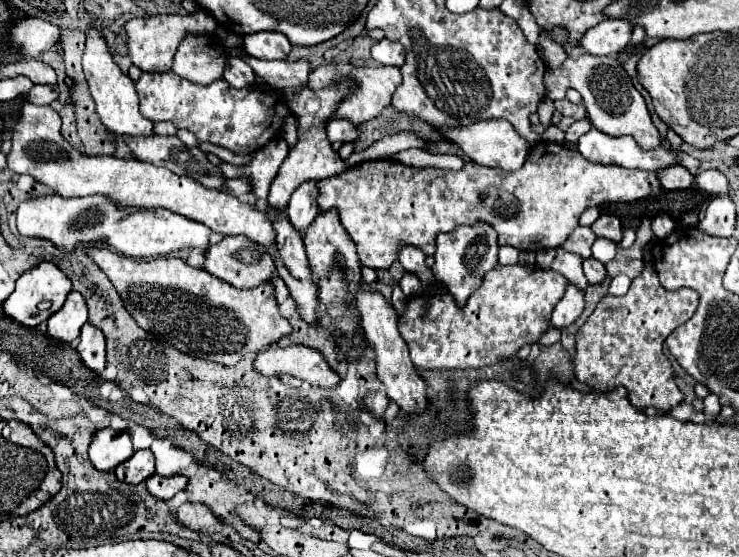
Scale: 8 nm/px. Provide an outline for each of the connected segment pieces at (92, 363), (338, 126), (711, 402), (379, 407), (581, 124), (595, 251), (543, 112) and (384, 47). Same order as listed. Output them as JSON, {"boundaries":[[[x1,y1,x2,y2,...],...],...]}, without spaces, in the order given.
{"boundaries":[[[84,325,78,337,78,345,76,351,82,359,82,363,94,371,94,373,102,373,106,367,106,341,104,335,98,327,94,325]],[[334,119,330,121,330,141,340,143,354,143,358,139,358,125,348,119]],[[708,395,708,397,704,399,704,415,706,415,706,423,708,423,708,421,710,421,710,423,716,423,716,419,718,419,718,415,720,415,720,409,722,409,720,399,714,397,714,395]],[[382,391,380,393,370,393,370,395,366,395,364,403,372,411,372,415,376,415,378,419,382,419,384,417,384,411,386,411,386,405,388,405,388,397]],[[588,117,573,122,565,132,564,144,576,143,584,133,587,133,590,130,590,128,591,123]],[[598,237,594,241,594,245,592,245,592,257,594,259,598,259,600,263,608,263,614,259,614,255,616,255,616,243,614,241,602,239,602,237]],[[542,99,536,113,538,113,538,117,540,117,540,123,542,123,544,127,550,127,550,119,552,119,552,113,554,113,554,101]],[[378,41,374,43,372,47,372,57,382,63,382,65,396,65,400,67,406,59,406,53,404,53,404,47,400,43,394,43,394,41]]]}

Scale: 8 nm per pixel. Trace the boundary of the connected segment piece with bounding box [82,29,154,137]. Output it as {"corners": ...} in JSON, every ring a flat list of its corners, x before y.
{"corners":[[96,29,88,31,88,41,86,41,82,65,84,65,84,75,86,75,86,81,90,85,94,105,96,105,96,113,110,133,126,135,126,137,154,135,154,123,146,121,146,117,142,117,138,111,138,95,134,93,132,79,118,69,112,55,108,53,108,45,106,45,102,33]]}

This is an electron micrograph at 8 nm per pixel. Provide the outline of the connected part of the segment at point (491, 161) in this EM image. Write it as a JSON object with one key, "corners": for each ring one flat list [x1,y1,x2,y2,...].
{"corners":[[482,119,468,127,440,127,436,129,444,139,452,141,456,147,464,151,474,163,486,167,500,167,500,169,520,169,522,161,526,161,526,153,530,153,530,143,506,121,506,119]]}

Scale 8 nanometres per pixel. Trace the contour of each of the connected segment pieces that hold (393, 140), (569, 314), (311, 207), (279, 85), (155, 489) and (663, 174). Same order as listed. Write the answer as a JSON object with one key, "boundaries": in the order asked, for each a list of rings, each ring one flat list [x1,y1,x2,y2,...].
{"boundaries":[[[392,133,392,135,384,135,380,141,376,141,374,145,370,145,368,149,364,149,360,153,354,151,344,163,348,167,352,167,352,165,358,165,358,163,364,163,364,161,388,159,394,153,400,153,404,149,410,149,410,147,422,149,424,145,428,145,428,143,424,139,420,139,418,135,414,135,414,133]],[[568,285,566,295,562,297,562,301,552,311,550,325,556,327,556,329,564,329,564,327,572,325,580,317,582,309,584,309,584,293,578,291,576,287]],[[308,181,306,185,300,185,294,191,294,197,290,199,290,205,286,209,288,221,300,235,310,227,310,223,318,215,318,205,316,205,314,193,316,193,316,181]],[[244,55,244,59,248,61,248,65,252,67,252,71,260,77,264,77,272,87,276,89,286,89,286,87,302,87,308,81,308,73,310,73,310,65,306,65,306,61,296,61,296,63,288,63,288,61,258,61,254,57]],[[152,475,152,477,146,479,150,495,154,495,156,499,162,499,162,501,172,499,178,491,182,491,186,487,186,483,188,483,188,479,182,477,182,475,174,475,174,477]],[[680,165,670,169,660,169,658,177,664,189,692,189,694,187,694,177,688,173,686,167,680,167]]]}

